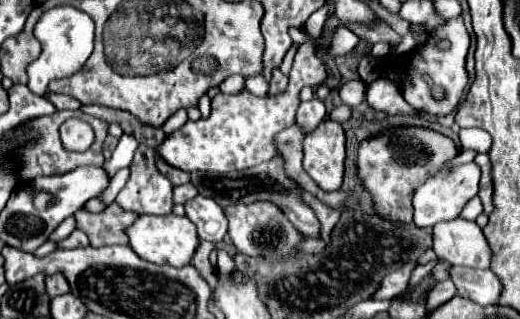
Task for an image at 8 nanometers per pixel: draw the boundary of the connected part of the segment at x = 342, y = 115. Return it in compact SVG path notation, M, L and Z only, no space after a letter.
M346 100L346 104L342 104L332 110L328 114L328 118L332 120L338 120L339 123L344 123L351 118L352 115L352 102Z

